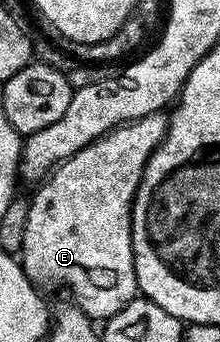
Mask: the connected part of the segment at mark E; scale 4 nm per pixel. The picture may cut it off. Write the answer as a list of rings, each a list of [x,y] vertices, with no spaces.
[[[160,112],[131,121],[129,125],[119,125],[99,141],[76,151],[76,155],[63,161],[37,186],[38,194],[30,201],[28,227],[24,227],[20,254],[22,270],[35,287],[63,285],[74,296],[71,297],[73,304],[80,306],[92,319],[109,319],[134,300],[138,293],[138,280],[132,251],[130,212],[144,167],[158,144],[165,139],[167,124],[167,114]]]

